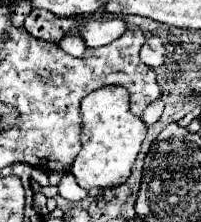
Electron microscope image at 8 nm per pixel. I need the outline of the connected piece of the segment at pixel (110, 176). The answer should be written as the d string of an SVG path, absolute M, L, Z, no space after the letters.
M103 87L89 93L81 103L81 115L83 115L83 131L81 131L83 147L71 167L71 173L75 175L77 183L83 189L93 189L93 187L105 189L125 183L131 175L131 167L133 161L137 159L141 143L147 135L147 127L141 121L141 117L133 115L129 109L127 89Z

